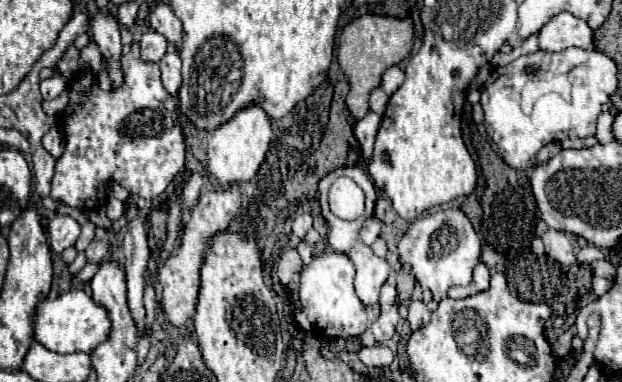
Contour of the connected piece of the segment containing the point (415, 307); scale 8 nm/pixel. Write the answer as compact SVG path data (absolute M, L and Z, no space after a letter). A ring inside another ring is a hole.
M411 301L409 303L409 319L407 321L411 323L411 327L415 327L415 329L423 327L429 321L429 317L431 317L431 313L427 311L423 301Z

